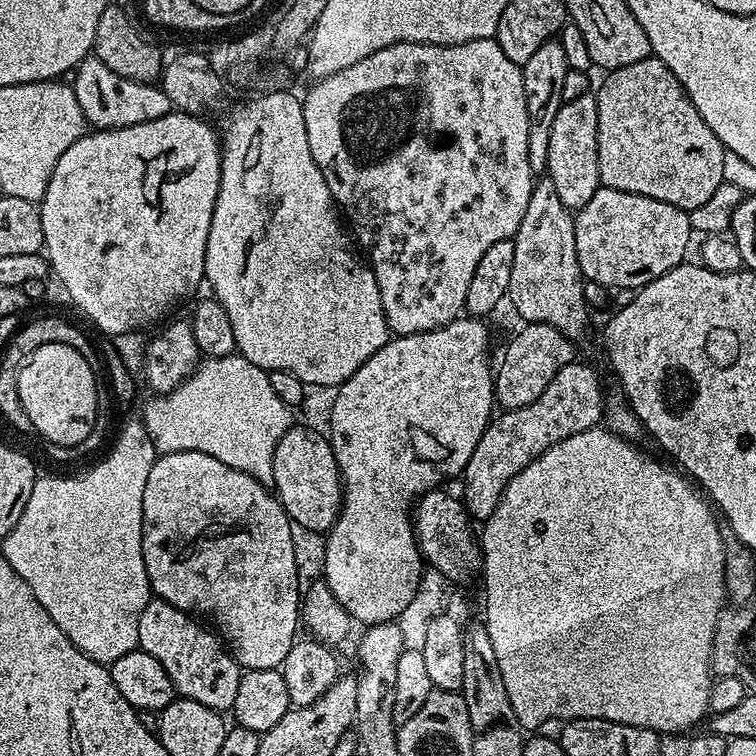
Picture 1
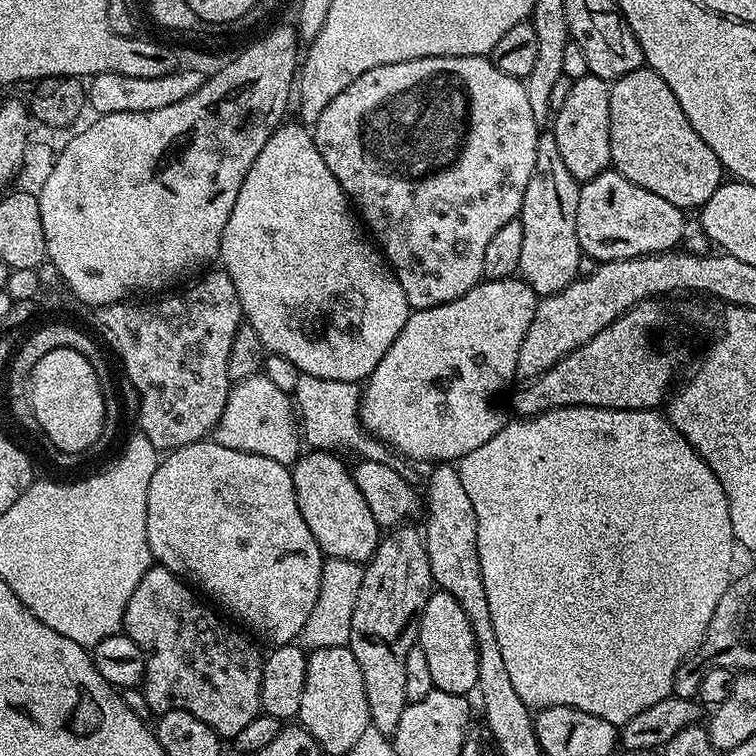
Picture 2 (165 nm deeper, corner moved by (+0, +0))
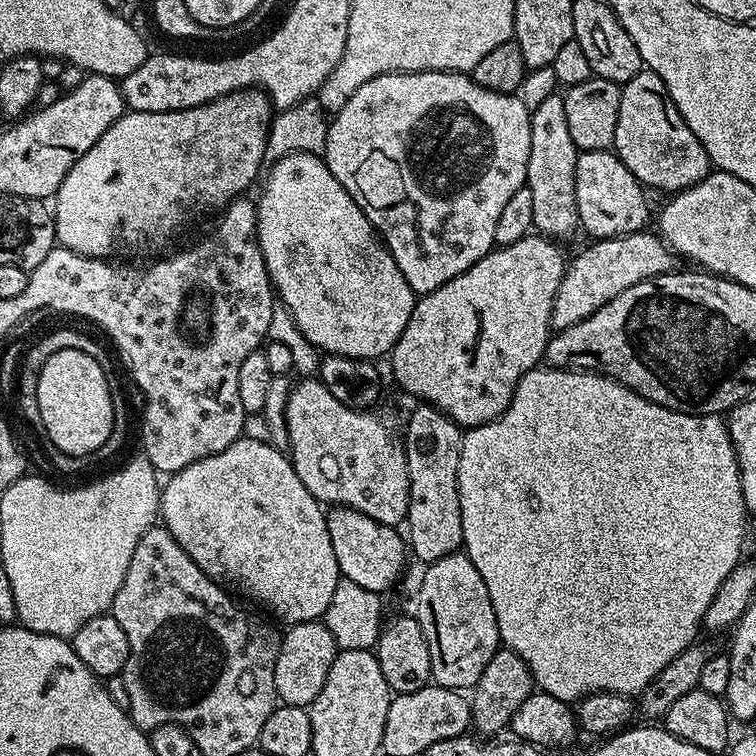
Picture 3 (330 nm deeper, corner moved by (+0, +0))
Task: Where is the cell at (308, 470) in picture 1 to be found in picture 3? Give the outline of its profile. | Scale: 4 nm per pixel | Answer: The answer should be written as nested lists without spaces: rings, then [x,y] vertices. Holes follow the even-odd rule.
[[[332,506],[327,509],[326,515],[330,543],[334,545],[334,558],[338,558],[341,577],[379,594],[384,594],[387,588],[394,587],[396,579],[404,572],[404,563],[410,560],[405,537],[401,533],[399,536],[396,528],[374,522],[374,518],[353,508]]]

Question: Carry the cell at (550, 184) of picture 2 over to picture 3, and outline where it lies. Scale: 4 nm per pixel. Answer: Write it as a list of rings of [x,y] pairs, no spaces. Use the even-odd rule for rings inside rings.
[[[563,95],[546,98],[542,106],[531,109],[530,162],[526,187],[534,197],[533,229],[549,238],[572,236],[580,228],[576,205],[576,158],[578,149],[566,123],[566,106]]]

